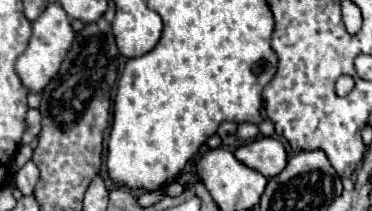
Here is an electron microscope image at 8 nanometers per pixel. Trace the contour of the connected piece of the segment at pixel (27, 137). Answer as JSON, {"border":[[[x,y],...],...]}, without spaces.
{"border":[[[28,109],[26,115],[26,131],[22,137],[22,143],[32,143],[40,133],[40,111],[38,109]]]}

